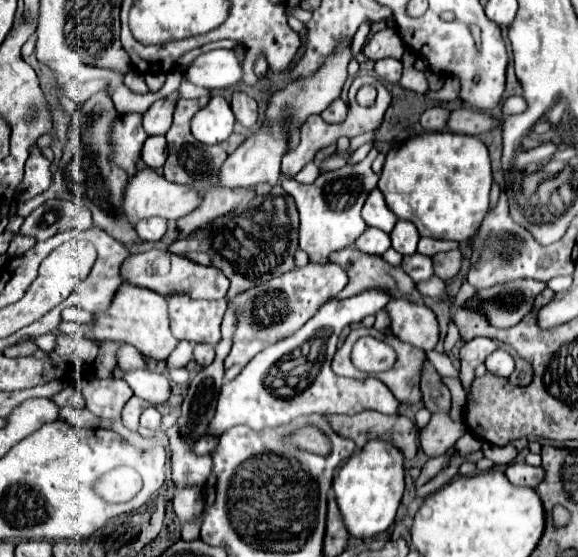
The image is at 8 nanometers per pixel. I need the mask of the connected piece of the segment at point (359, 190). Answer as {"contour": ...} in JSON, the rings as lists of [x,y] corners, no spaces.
{"contour":[[[373,148],[365,160],[353,164],[347,162],[343,168],[321,172],[313,184],[299,184],[295,180],[281,180],[287,194],[293,196],[299,210],[299,246],[309,254],[311,262],[327,264],[327,256],[335,250],[351,246],[367,228],[361,218],[361,208],[369,196],[369,190],[377,188],[379,176],[371,170],[371,162],[377,156]]]}

